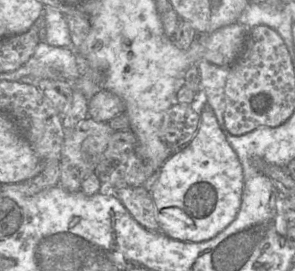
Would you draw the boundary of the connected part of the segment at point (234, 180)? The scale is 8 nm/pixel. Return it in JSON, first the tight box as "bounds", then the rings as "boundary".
{"bounds":[149,107,244,242],"boundary":[[[202,107],[199,127],[192,140],[164,162],[149,184],[160,232],[172,239],[183,242],[207,241],[222,232],[236,218],[244,184],[242,165],[210,107]]]}

